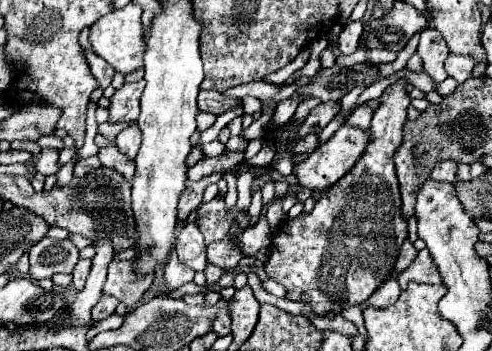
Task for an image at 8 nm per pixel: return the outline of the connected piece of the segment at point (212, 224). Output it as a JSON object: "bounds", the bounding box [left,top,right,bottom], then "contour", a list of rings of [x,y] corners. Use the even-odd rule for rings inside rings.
{"bounds":[197,197,249,245],"contour":[[[215,197],[209,203],[205,203],[199,209],[197,217],[199,217],[199,231],[203,233],[207,245],[213,243],[213,241],[229,237],[229,227],[231,227],[233,221],[239,221],[241,227],[249,227],[249,215],[241,213],[237,209],[227,213],[225,211],[225,203],[219,197]]]}

